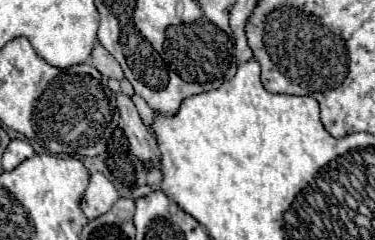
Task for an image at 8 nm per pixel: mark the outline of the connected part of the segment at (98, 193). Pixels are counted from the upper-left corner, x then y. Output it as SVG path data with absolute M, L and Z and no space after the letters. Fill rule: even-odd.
M96 172L90 176L90 184L82 200L82 210L88 216L88 220L92 220L106 214L118 198L118 190L112 186L112 182L104 174Z

